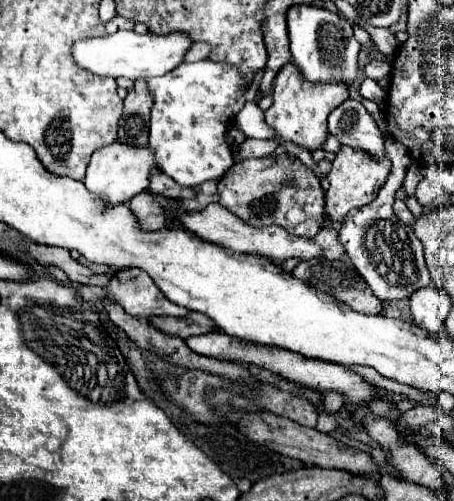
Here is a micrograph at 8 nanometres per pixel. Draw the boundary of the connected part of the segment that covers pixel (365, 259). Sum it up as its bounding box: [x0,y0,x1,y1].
[337,137,431,301]

